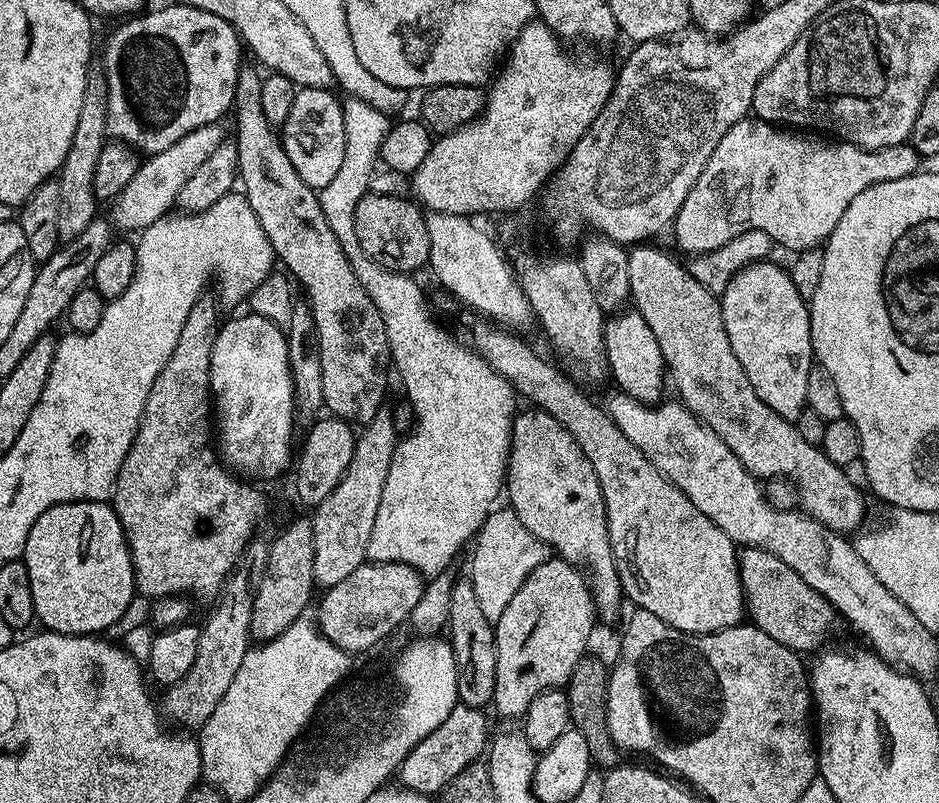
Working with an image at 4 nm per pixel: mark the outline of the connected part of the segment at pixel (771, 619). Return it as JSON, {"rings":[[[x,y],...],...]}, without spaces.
{"rings":[[[744,548],[739,553],[738,563],[746,612],[751,623],[797,654],[815,653],[821,649],[827,636],[838,626],[836,607],[818,594],[814,586],[806,586],[806,582],[802,582],[786,562],[782,562],[782,558],[766,550]]]}

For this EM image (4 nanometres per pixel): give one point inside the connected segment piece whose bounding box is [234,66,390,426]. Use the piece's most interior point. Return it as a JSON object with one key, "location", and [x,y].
{"location":[353,343]}

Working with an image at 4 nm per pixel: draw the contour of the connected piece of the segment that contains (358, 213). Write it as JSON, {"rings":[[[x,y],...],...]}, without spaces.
{"rings":[[[372,190],[361,198],[354,210],[354,234],[358,234],[358,246],[366,250],[366,254],[375,264],[380,264],[390,272],[416,274],[420,267],[428,264],[430,234],[426,230],[425,213],[419,203],[409,200],[403,200],[400,196],[383,196],[382,193]]]}

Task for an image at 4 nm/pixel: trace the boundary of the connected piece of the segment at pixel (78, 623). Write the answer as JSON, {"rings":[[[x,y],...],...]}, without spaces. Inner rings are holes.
{"rings":[[[99,500],[59,504],[39,516],[26,538],[23,562],[30,570],[36,620],[49,632],[100,634],[122,617],[136,592],[132,556],[116,511]]]}

